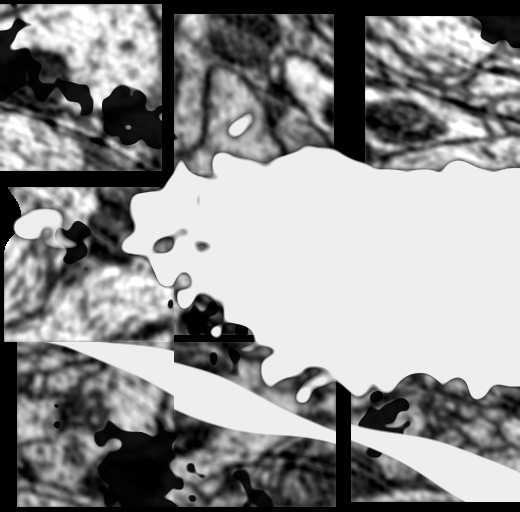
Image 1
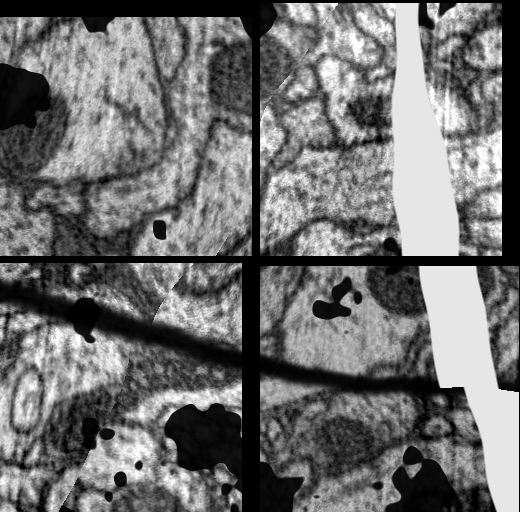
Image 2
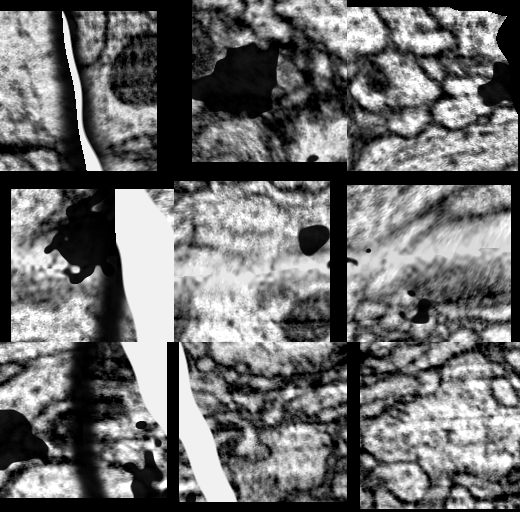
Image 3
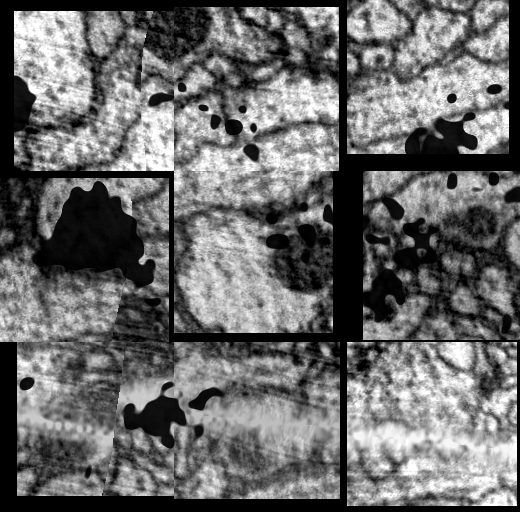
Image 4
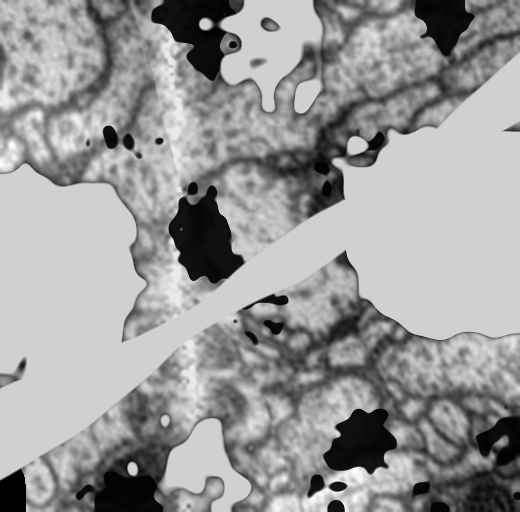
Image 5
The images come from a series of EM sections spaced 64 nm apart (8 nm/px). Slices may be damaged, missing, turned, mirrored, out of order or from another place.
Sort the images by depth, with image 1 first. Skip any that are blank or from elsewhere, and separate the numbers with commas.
1, 2, 4, 5, 3

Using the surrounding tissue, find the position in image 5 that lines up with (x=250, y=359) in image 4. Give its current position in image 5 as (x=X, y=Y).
(x=309, y=353)

